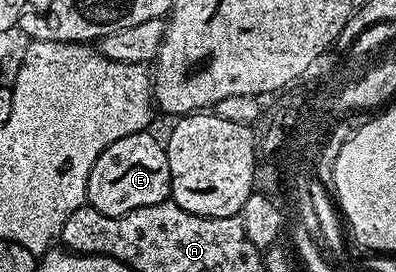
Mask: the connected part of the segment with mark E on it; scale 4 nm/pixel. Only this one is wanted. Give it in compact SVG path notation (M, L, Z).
M151 132L130 134L105 148L89 172L87 202L105 216L121 216L137 208L168 201L171 196L171 177L167 147Z

